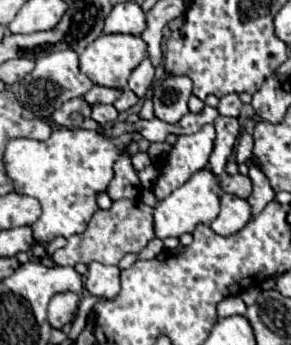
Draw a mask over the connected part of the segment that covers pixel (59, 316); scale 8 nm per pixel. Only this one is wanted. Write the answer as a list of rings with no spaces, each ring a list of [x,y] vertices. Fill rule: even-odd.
[[[74,292],[56,294],[48,306],[48,322],[54,328],[62,328],[64,324],[72,322],[76,316],[76,310],[78,310],[78,302],[80,302],[80,298]]]

